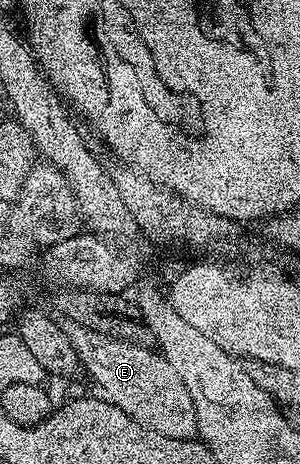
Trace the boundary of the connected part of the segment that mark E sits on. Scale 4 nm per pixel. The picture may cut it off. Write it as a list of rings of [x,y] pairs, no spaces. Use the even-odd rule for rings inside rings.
[[[60,317],[57,326],[65,335],[76,353],[78,364],[87,371],[101,389],[102,398],[130,415],[135,423],[156,431],[169,439],[192,440],[197,434],[198,419],[191,393],[183,386],[183,379],[164,356],[148,346],[123,343],[80,326],[71,319]]]

